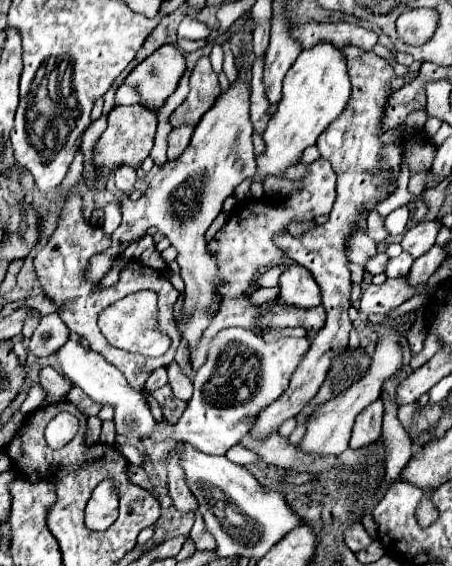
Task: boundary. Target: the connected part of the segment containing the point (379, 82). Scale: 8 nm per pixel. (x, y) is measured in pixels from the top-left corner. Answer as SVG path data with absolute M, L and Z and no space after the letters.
M356 46L342 48L344 56L348 58L348 72L352 80L352 96L344 108L344 114L334 120L322 136L318 136L318 150L320 156L330 160L334 172L338 174L338 196L334 202L334 208L330 212L330 218L324 226L316 226L312 232L304 234L302 238L292 238L290 234L282 234L276 238L276 244L300 266L304 266L314 280L318 282L322 290L322 304L328 312L324 328L314 336L310 350L304 354L302 362L294 370L290 378L288 390L274 400L262 414L258 414L258 420L254 422L252 434L258 438L268 436L270 432L278 430L280 424L292 416L296 416L318 392L326 378L326 370L330 368L330 362L342 354L342 350L348 346L348 334L352 330L352 320L348 316L350 308L350 292L352 292L352 280L350 280L350 260L348 260L348 238L360 228L362 212L368 216L376 204L390 196L390 188L394 186L392 170L382 170L380 152L382 152L382 140L380 140L380 124L386 112L388 98L392 96L392 82L396 80L394 68L388 60L376 56L374 52L364 52Z

